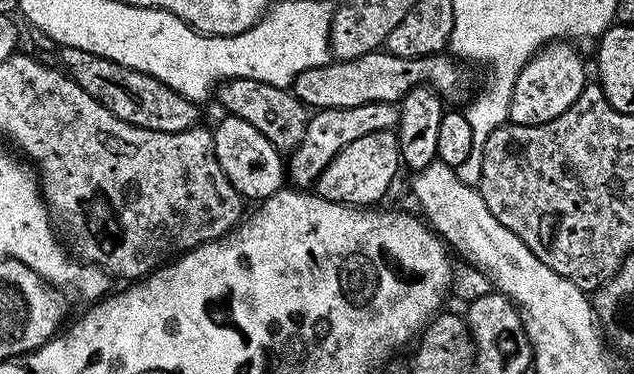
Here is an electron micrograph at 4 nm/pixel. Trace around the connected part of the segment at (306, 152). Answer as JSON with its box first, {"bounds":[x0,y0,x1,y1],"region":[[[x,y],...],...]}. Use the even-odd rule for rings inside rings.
{"bounds":[275,102,401,178],"region":[[[374,102],[372,105],[365,105],[357,109],[327,110],[318,113],[310,121],[310,128],[306,131],[305,138],[300,144],[293,139],[286,139],[281,140],[281,145],[276,145],[275,148],[285,156],[289,155],[291,150],[298,150],[291,160],[289,158],[287,166],[292,177],[294,175],[297,178],[311,176],[318,178],[349,144],[377,132],[394,131],[399,128],[401,123],[400,109],[394,103],[389,102]]]}

